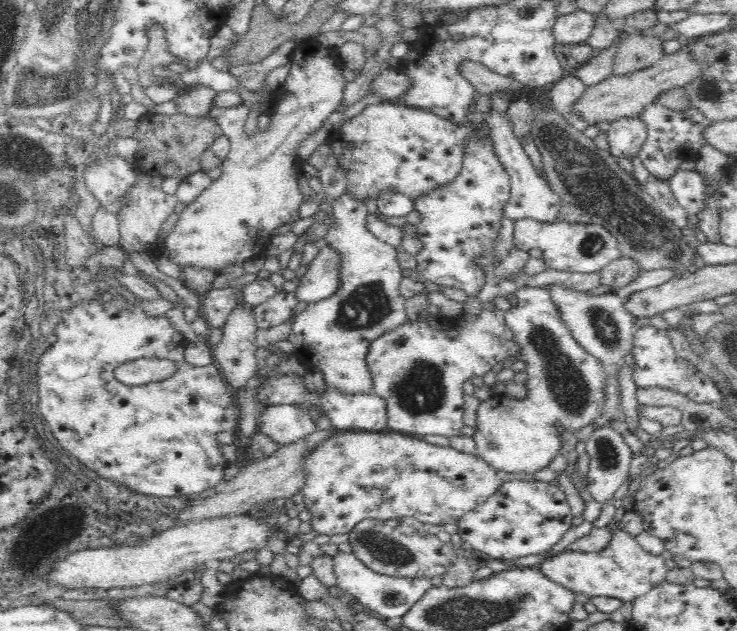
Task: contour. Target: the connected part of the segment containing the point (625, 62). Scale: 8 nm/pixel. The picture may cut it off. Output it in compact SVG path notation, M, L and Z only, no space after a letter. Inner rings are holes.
M630 32L618 45L612 74L628 74L655 65L665 55L662 41L658 36Z

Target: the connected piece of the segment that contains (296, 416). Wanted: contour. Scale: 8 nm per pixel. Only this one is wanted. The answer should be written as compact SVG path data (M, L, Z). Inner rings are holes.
M276 404L267 406L259 416L259 430L281 446L305 439L317 430L317 425L308 408L297 404Z

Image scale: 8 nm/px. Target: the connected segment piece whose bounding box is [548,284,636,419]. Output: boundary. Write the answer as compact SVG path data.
M554 284L548 288L550 297L554 299L554 303L558 305L560 313L562 313L562 321L568 325L570 334L586 351L596 355L602 365L604 365L604 373L606 373L605 394L607 395L606 403L602 406L602 415L610 419L614 418L620 412L621 389L618 384L618 370L624 363L624 356L632 352L633 340L635 337L636 327L634 325L634 317L632 313L624 307L625 302L614 292L606 292L600 296L592 296L588 292L580 292L571 288L564 288L559 284Z

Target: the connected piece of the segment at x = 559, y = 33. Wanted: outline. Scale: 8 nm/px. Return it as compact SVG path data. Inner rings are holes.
M578 8L560 15L553 26L555 42L568 46L584 43L591 37L594 24L594 14Z

